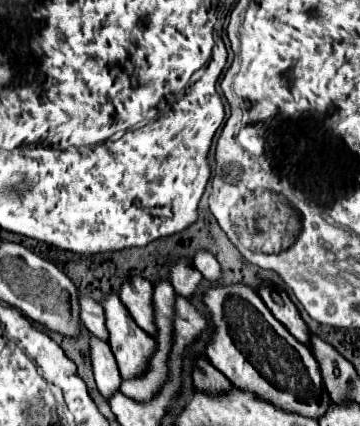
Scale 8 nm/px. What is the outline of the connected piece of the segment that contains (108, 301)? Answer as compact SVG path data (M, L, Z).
M109 294L103 298L103 308L109 328L109 344L117 358L121 378L139 378L147 370L147 358L155 352L155 340L135 326L119 296Z

